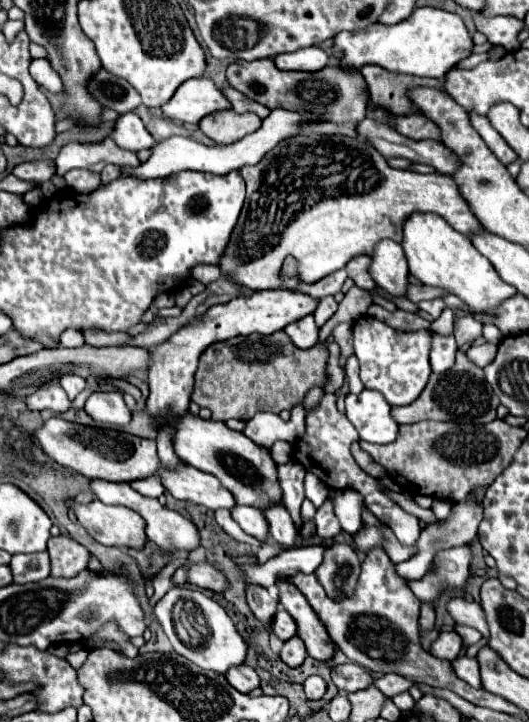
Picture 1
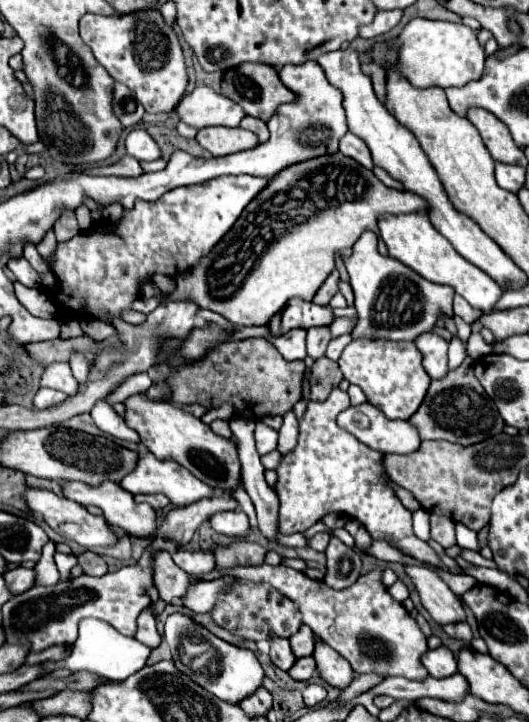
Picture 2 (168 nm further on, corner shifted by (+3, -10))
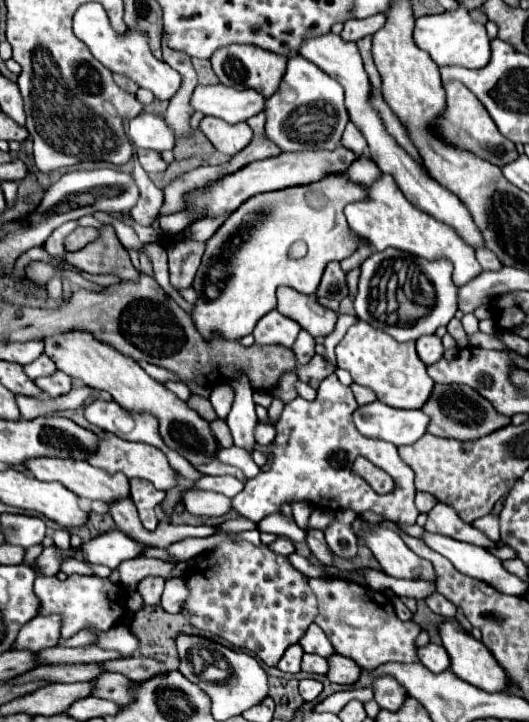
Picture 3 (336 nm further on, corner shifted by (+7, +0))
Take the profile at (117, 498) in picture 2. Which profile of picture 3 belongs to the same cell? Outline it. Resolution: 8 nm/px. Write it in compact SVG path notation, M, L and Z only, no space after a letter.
M34 457L24 461L24 467L38 479L38 481L58 481L62 483L66 489L70 489L72 493L76 493L82 499L100 499L106 503L124 499L130 495L130 487L128 487L128 479L122 473L106 473L102 469L96 469L92 465L88 465L86 461L74 461L74 459L56 459L56 457Z

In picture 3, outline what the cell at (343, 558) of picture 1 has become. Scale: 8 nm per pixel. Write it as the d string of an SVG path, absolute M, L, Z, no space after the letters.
M340 509L334 515L334 521L326 527L326 543L330 547L330 551L338 557L344 559L352 559L356 555L356 547L358 547L358 537L352 529L352 521L358 517L358 513L354 513L352 509Z

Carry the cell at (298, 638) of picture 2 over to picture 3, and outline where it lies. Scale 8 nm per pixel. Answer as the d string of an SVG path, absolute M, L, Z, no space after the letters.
M316 623L310 625L310 629L308 629L306 635L302 637L300 645L302 645L304 653L316 653L316 655L320 655L320 657L330 657L330 655L334 655L334 647L330 645L328 637L324 635L324 631L322 631Z

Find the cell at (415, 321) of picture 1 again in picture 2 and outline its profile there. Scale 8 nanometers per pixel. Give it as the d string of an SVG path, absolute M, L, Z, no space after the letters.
M436 333L418 335L414 345L422 353L422 365L432 379L448 375L448 341Z

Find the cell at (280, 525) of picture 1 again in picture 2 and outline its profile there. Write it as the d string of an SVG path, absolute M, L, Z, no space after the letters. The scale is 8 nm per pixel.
M234 417L230 421L230 429L238 439L238 455L242 463L242 485L250 495L256 515L258 515L258 531L268 539L276 541L278 531L278 495L264 481L264 467L260 463L260 455L254 447L254 421Z

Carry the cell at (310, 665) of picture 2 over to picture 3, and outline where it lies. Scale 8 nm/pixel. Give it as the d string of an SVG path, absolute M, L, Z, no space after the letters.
M304 655L302 657L302 671L326 675L328 673L328 661L318 657L318 655Z

